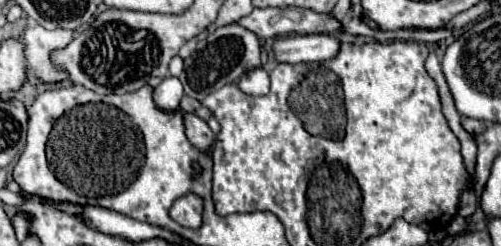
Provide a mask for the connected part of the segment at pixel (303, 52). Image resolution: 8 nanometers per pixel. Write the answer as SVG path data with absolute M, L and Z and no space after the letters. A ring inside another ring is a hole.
M283 35L273 41L277 63L309 63L335 57L339 41L333 35Z

